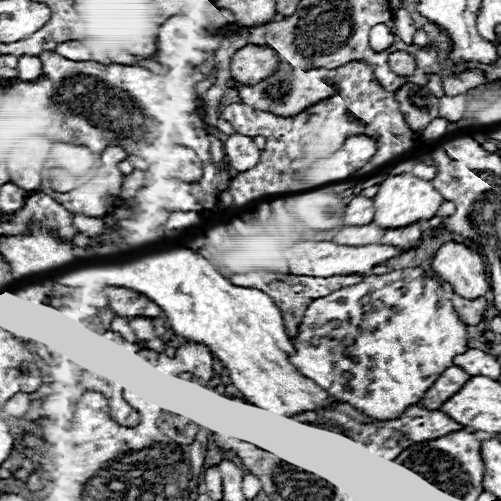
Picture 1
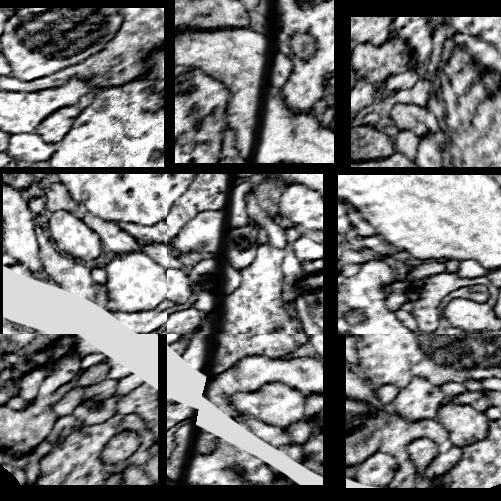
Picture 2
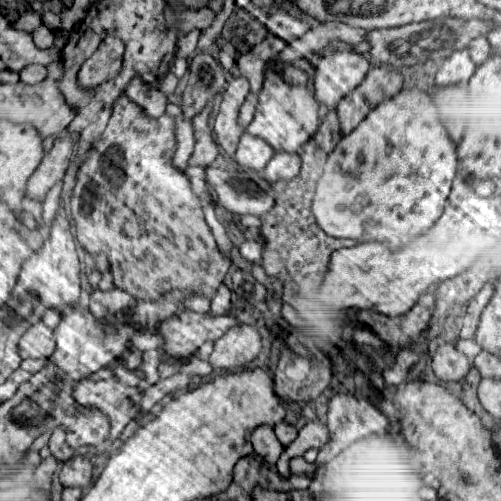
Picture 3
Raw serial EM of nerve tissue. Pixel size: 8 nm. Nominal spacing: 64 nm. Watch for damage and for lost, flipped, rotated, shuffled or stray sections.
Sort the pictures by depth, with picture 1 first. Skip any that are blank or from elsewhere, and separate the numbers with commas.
1, 2, 3

